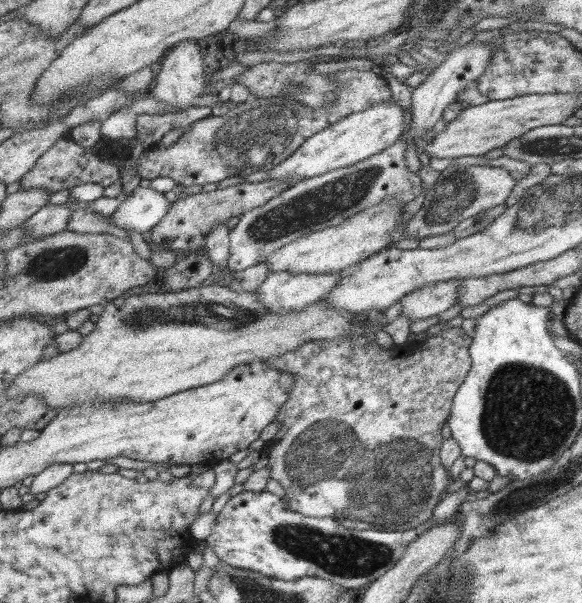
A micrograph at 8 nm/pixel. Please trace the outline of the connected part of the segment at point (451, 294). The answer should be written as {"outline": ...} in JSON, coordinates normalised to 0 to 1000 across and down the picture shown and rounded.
{"outline":[[[790,464],[734,471],[699,488],[687,501],[689,516],[706,534],[761,521],[789,496]]]}

